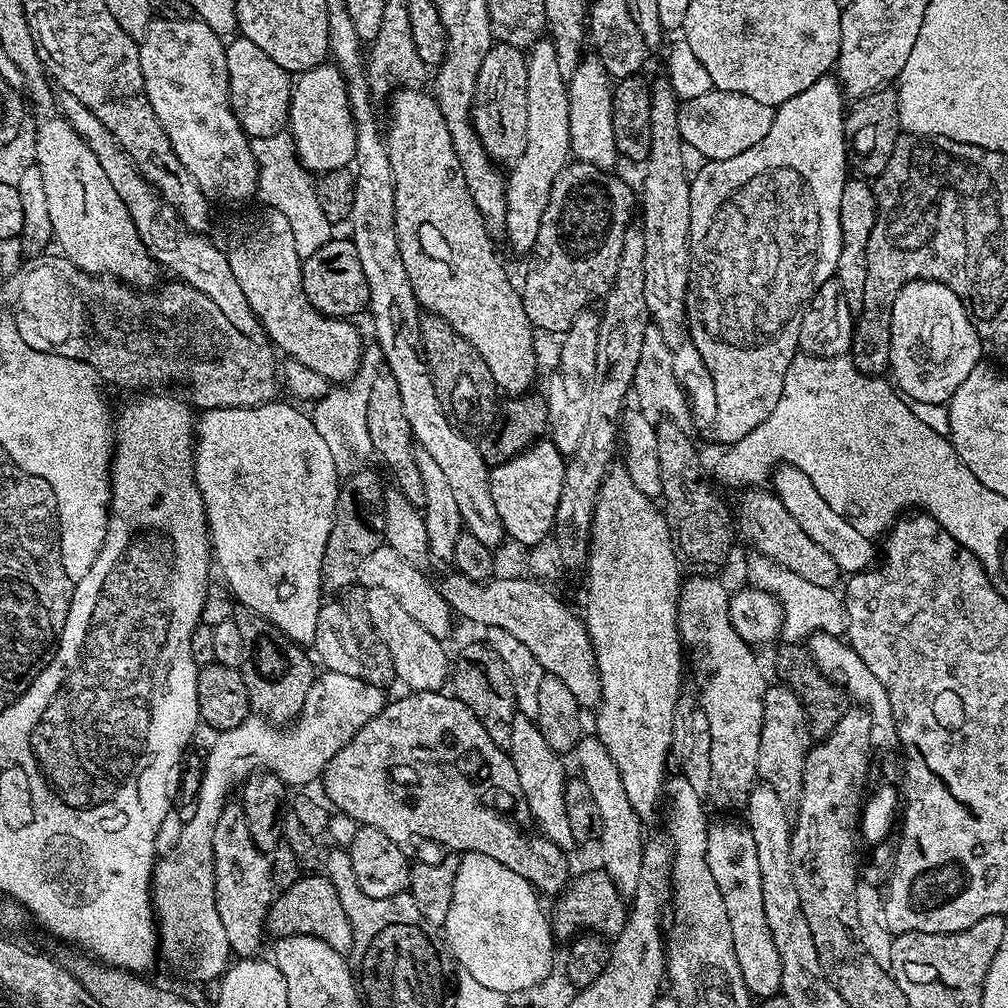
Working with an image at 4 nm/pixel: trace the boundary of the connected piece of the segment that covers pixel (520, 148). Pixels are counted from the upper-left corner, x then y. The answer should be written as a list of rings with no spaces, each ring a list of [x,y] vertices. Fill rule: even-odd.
[[[503,42],[493,43],[492,49],[486,54],[482,62],[480,72],[488,72],[487,79],[482,82],[482,96],[492,100],[496,107],[496,128],[500,131],[500,136],[483,137],[484,149],[488,155],[497,162],[505,160],[508,166],[515,164],[518,158],[526,150],[526,70],[528,61],[525,53],[519,48],[510,46]]]

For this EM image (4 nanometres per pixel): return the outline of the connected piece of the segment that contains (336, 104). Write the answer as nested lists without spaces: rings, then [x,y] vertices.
[[[331,62],[299,73],[292,85],[288,124],[296,155],[309,173],[319,174],[348,168],[356,158],[356,127],[348,101],[344,76]]]

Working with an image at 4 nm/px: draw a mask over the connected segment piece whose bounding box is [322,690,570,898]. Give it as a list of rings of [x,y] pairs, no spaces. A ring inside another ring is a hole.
[[[444,690],[438,692],[409,691],[404,695],[408,696],[402,697],[401,700],[389,699],[382,711],[372,720],[368,720],[366,726],[362,726],[362,730],[358,730],[358,734],[352,736],[352,741],[346,746],[342,746],[342,750],[338,750],[335,758],[324,767],[322,781],[324,780],[324,792],[328,795],[327,803],[337,813],[354,818],[357,825],[382,830],[382,834],[386,834],[386,838],[390,838],[390,842],[394,842],[402,849],[407,849],[411,840],[429,840],[432,844],[441,844],[442,847],[449,848],[450,851],[456,852],[455,854],[465,852],[486,854],[490,858],[494,858],[494,862],[502,862],[502,866],[506,866],[506,870],[514,870],[514,874],[522,874],[522,878],[526,878],[532,883],[537,893],[543,894],[545,897],[548,895],[549,898],[552,898],[563,892],[570,879],[568,860],[564,857],[567,856],[565,849],[554,846],[554,842],[550,842],[542,834],[536,835],[537,837],[532,836],[534,821],[524,797],[522,782],[518,782],[518,770],[514,770],[514,762],[508,757],[507,751],[499,748],[494,742],[494,738],[490,738],[490,734],[486,734],[482,722],[478,722],[478,718],[474,718],[474,710],[470,710],[470,706],[466,706],[466,702],[462,702],[455,694],[449,694]]]

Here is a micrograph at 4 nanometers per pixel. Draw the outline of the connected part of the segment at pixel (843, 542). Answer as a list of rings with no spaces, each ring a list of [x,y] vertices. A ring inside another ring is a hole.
[[[781,463],[771,473],[770,488],[791,517],[798,522],[798,526],[802,526],[802,531],[818,546],[822,546],[822,550],[826,550],[826,554],[830,554],[834,562],[838,562],[841,573],[867,572],[877,563],[877,545],[875,548],[872,545],[875,543],[869,537],[858,534],[858,530],[854,530],[854,526],[850,526],[850,522],[846,522],[846,518],[838,514],[838,510],[830,510],[830,502],[826,502],[826,498],[822,498],[822,494],[814,490],[814,482],[810,482],[810,478],[802,474],[802,470],[792,464]]]

